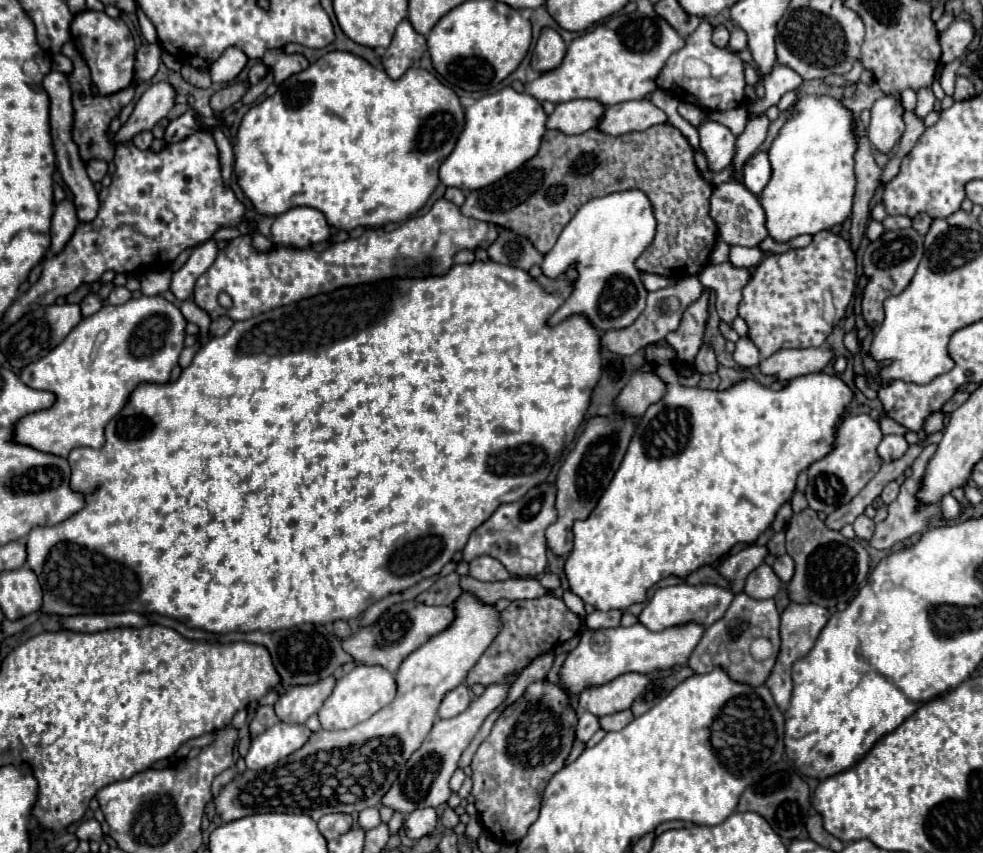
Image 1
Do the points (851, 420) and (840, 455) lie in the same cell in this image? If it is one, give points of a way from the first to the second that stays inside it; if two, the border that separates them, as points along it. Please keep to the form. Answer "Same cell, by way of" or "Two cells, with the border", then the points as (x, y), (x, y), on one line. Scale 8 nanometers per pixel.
Same cell, by way of (845, 438)

